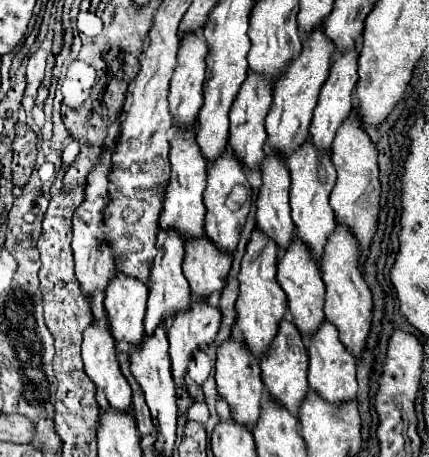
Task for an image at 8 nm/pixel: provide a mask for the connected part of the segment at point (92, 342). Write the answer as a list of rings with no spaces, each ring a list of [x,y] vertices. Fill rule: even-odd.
[[[106,317],[102,319],[100,325],[92,325],[88,327],[88,331],[84,331],[84,343],[82,343],[82,361],[84,361],[84,371],[86,375],[92,379],[94,385],[102,387],[108,403],[112,409],[116,409],[118,413],[128,413],[134,415],[134,405],[132,405],[132,389],[128,385],[128,381],[124,379],[124,375],[120,373],[120,365],[116,359],[116,349],[114,349],[114,339],[106,327]]]

